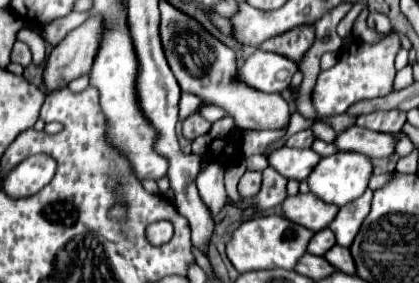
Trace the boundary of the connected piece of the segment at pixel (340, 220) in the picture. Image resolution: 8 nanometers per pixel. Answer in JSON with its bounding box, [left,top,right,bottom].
[329,189,373,246]

